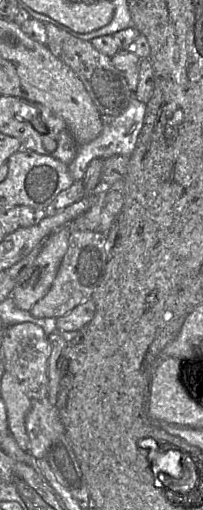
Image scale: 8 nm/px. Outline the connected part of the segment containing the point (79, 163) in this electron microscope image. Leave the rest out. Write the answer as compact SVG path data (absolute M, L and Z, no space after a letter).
M133 96L120 115L102 115L103 129L99 136L81 145L74 160L68 164L74 181L83 180L93 159L107 159L114 155L130 157L143 127L146 105Z

